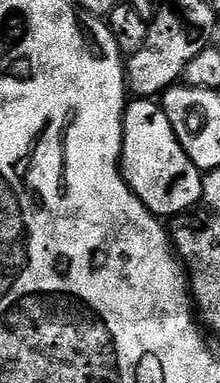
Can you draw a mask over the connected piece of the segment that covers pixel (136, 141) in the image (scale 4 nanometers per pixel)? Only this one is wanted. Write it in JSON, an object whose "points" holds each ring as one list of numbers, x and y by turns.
{"points":[[137,98,130,101,125,107,125,119,123,120,123,144,121,145,121,175,125,177,125,183,131,188,135,196,153,214,162,219,169,220,174,216,194,209,196,202,202,201,203,170,189,159,187,151,181,147,177,134,173,131,174,119,167,116,167,112,161,107,160,101,152,98]]}

